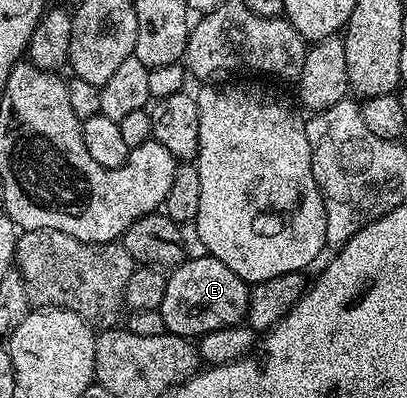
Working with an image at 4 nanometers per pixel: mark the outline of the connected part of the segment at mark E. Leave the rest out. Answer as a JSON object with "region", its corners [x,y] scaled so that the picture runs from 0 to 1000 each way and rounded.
{"region":[[[514,641],[494,643],[469,643],[450,653],[447,663],[410,693],[393,779],[410,837],[484,852],[511,832],[592,817],[607,804],[617,719],[600,701],[590,701],[590,691],[570,681],[570,671],[550,671],[541,651]]]}

